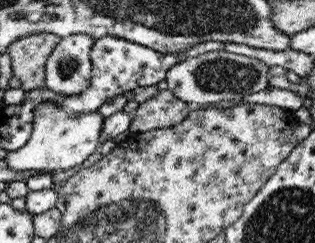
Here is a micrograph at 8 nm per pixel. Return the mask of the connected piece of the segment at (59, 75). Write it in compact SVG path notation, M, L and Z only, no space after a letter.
M83 33L61 38L47 59L45 87L65 95L86 91L94 69L90 54L95 41Z

